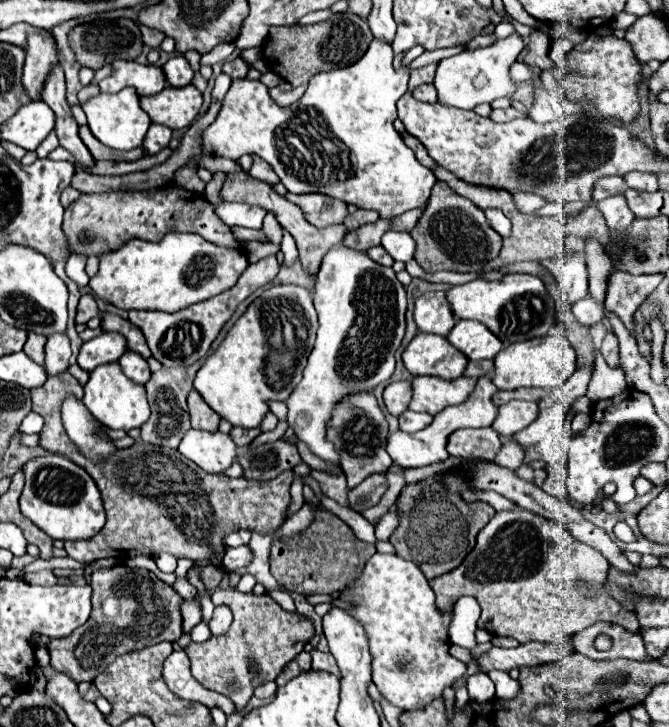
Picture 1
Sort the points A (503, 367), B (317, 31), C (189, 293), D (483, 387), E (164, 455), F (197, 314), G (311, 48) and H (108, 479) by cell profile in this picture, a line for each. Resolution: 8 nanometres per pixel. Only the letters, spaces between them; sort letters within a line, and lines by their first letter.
A
B G
C
D
E H
F

